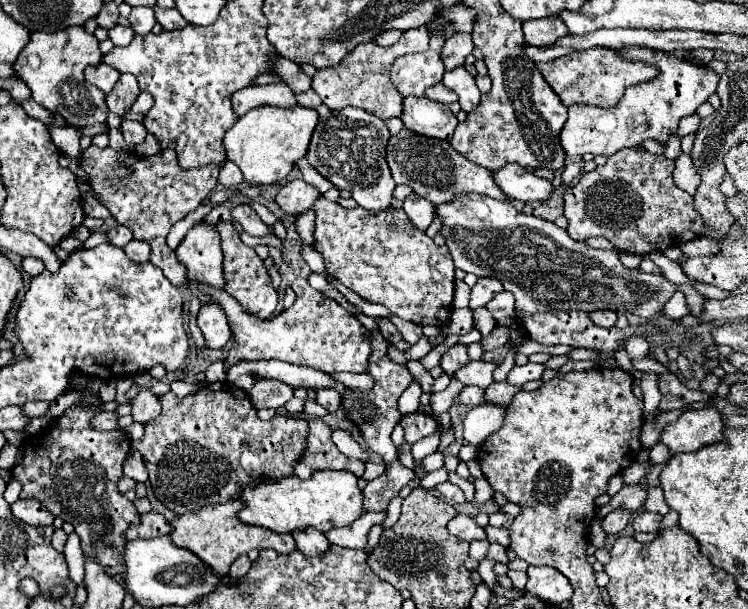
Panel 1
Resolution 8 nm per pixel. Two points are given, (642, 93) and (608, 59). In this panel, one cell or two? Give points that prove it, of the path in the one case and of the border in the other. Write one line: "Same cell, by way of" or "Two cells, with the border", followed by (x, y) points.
Two cells, with the border (616, 106), (629, 86), (636, 86), (637, 84), (653, 80), (653, 78), (659, 76), (660, 72)

